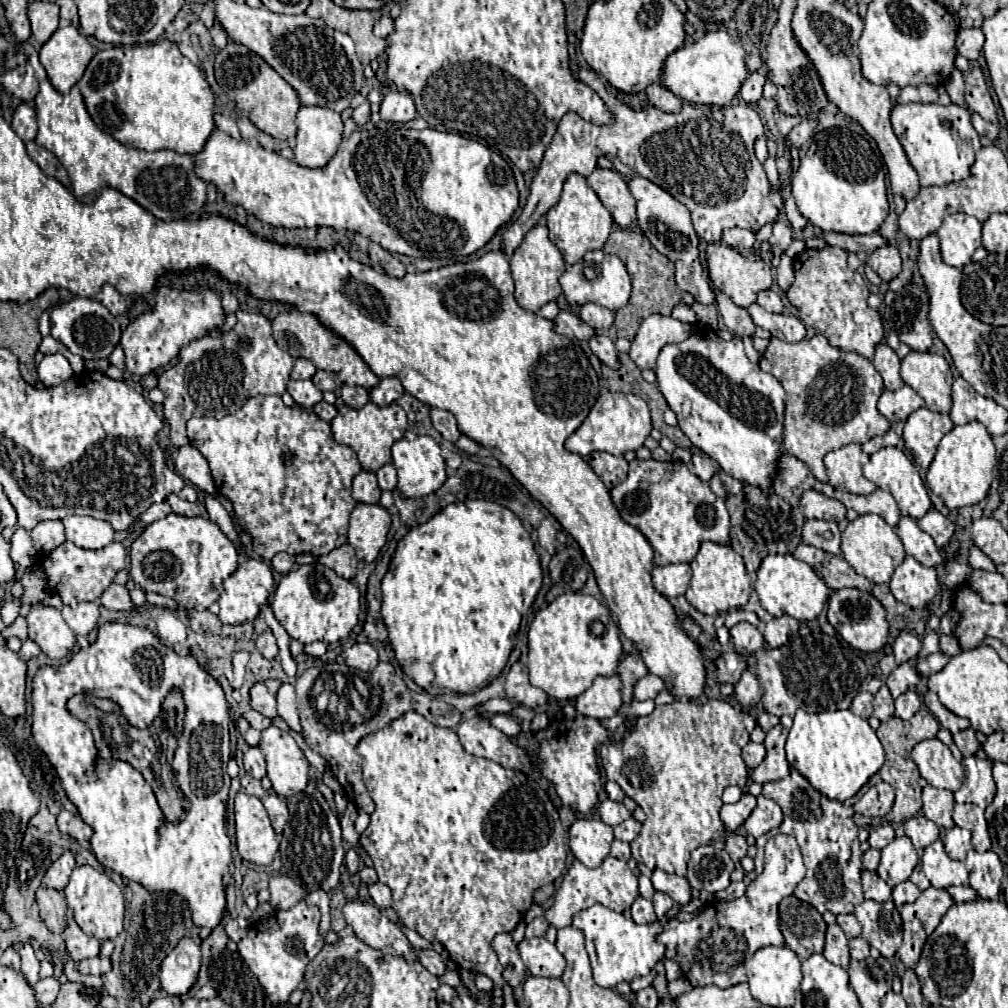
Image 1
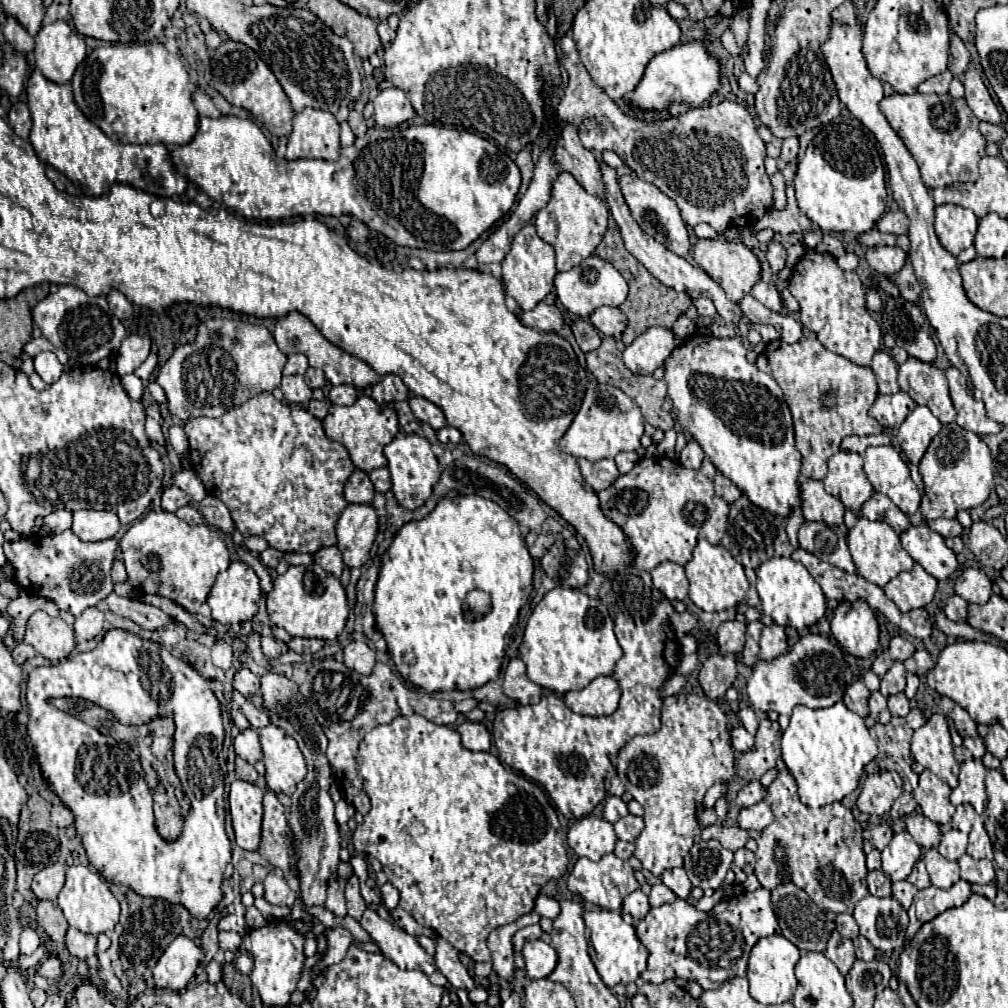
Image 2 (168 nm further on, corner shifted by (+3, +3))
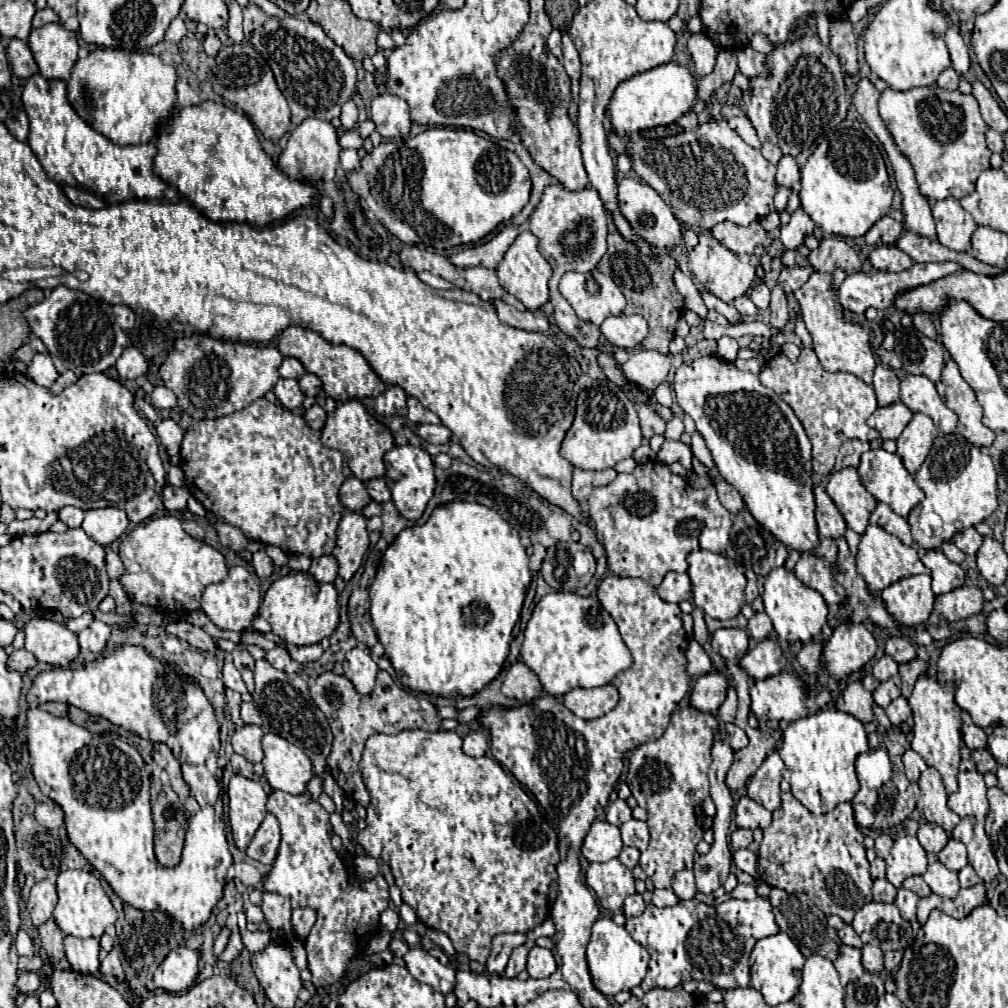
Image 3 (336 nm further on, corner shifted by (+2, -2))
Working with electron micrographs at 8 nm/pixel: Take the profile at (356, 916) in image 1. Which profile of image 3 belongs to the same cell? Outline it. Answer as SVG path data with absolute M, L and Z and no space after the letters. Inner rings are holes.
M409 947L409 953L403 957L407 971L421 983L429 983L433 989L439 989L439 981L447 979L455 983L455 971L447 965L441 965L421 947Z

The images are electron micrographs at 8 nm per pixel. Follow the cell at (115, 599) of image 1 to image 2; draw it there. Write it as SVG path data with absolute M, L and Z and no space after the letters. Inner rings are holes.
M114 592L106 598L106 604L114 614L120 614L120 616L136 622L138 626L142 626L146 630L160 630L160 628L168 626L170 622L174 622L174 618L168 616L166 612L162 612L160 608L154 608L140 600L116 596Z

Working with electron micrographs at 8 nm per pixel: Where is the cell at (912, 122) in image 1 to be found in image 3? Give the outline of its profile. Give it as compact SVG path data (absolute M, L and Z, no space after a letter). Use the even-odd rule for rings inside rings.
M933 87L911 91L885 89L879 99L879 115L901 153L911 161L919 189L927 199L961 199L975 191L975 179L989 167L991 151L985 145L987 125L971 95Z

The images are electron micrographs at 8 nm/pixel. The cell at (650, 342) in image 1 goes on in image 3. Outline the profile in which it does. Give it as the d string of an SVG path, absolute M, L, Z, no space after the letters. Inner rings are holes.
M641 349L641 351L631 353L629 361L623 365L623 373L629 381L645 389L655 389L659 383L665 381L669 367L671 367L669 355Z

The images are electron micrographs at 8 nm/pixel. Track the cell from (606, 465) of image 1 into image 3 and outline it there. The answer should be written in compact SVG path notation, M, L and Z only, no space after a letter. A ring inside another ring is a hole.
M575 469L573 471L573 497L585 507L591 491L595 487L605 487L617 477L615 469L603 469L603 471L583 471Z

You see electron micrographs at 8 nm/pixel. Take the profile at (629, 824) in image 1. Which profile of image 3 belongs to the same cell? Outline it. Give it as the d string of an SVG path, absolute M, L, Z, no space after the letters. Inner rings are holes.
M631 819L627 823L623 823L621 827L621 837L623 837L623 843L629 845L629 847L635 847L639 851L643 851L649 843L649 827L645 821L637 821L637 819Z

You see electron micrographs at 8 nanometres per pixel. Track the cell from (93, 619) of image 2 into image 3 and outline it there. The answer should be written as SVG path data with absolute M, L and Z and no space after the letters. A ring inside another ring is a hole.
M93 621L87 629L83 629L79 633L79 645L81 645L81 649L89 649L93 653L99 653L105 649L109 635L111 635L109 625L105 625L103 621Z

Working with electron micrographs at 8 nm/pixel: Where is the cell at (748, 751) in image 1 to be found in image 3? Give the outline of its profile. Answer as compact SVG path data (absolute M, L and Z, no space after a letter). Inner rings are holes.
M735 723L725 725L725 731L727 731L727 739L729 739L729 745L731 745L731 749L733 749L733 751L739 751L739 749L747 747L749 739L747 739L745 731L743 731L743 729L739 729Z

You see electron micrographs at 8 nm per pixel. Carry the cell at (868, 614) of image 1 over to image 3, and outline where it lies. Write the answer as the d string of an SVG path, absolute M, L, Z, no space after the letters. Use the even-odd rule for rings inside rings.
M847 619L833 629L833 635L823 649L823 661L829 675L847 677L869 663L875 649L877 643L873 633L863 623Z

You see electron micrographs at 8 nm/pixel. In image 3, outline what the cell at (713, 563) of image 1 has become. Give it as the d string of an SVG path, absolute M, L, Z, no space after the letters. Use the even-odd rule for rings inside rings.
M695 549L691 551L691 555L687 557L689 563L689 577L691 577L691 585L693 585L693 601L695 607L699 607L705 615L713 617L713 619L733 619L739 615L741 611L741 601L745 605L745 575L737 569L737 565L727 559L721 553L711 553L705 549Z

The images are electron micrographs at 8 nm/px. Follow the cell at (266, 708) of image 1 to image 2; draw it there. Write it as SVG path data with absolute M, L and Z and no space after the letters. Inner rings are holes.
M240 668L240 670L234 674L232 684L234 684L234 688L236 688L240 694L244 694L244 696L258 694L258 690L260 690L260 680L258 680L258 676L254 676L248 668Z

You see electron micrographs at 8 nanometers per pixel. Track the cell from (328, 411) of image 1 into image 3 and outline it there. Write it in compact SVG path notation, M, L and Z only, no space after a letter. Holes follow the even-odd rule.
M315 403L311 409L307 409L305 419L307 419L307 425L309 425L311 429L321 429L321 427L325 425L327 413L325 413L325 409L323 409L321 405L317 405L317 403Z

